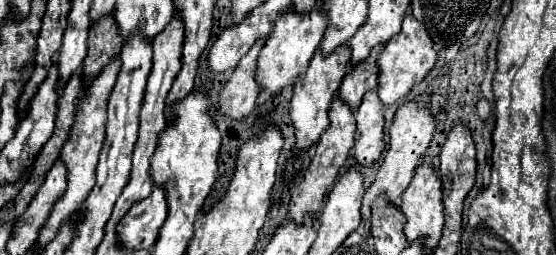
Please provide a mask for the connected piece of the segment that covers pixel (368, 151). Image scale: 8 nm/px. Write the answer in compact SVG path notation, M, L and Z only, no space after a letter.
M371 89L365 93L363 103L355 111L357 135L353 155L361 165L371 165L381 157L383 151L383 109L385 105L377 97L377 91Z

